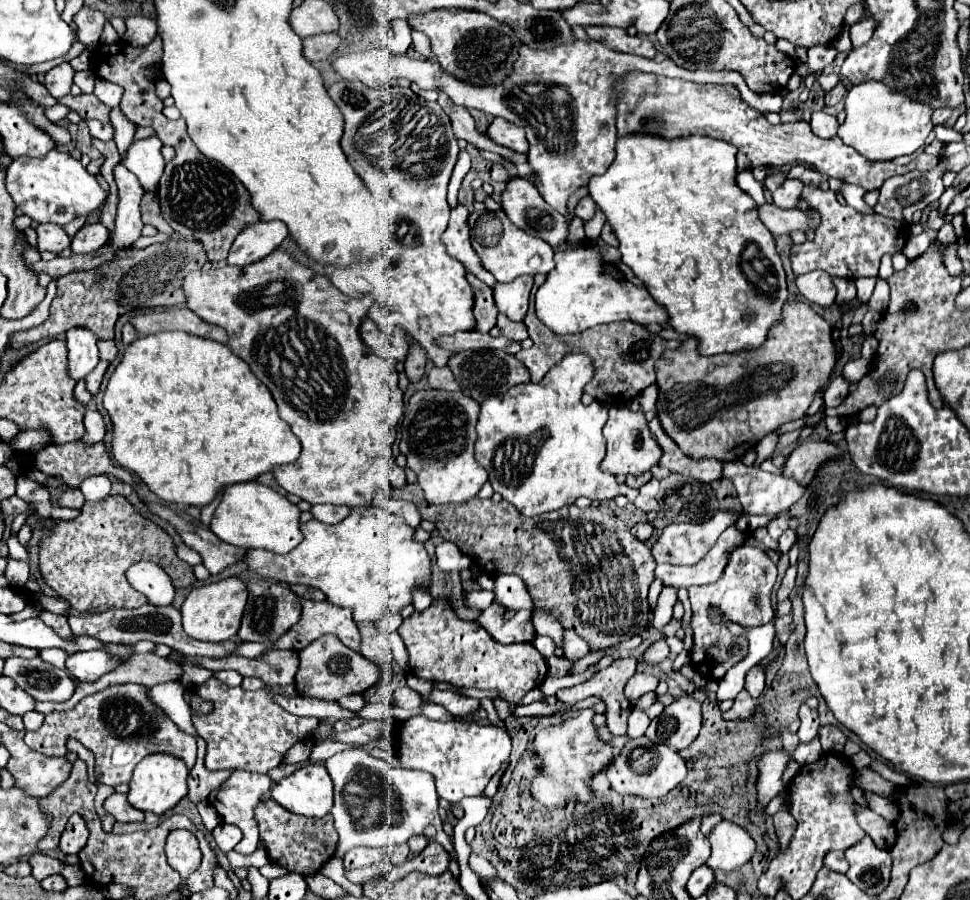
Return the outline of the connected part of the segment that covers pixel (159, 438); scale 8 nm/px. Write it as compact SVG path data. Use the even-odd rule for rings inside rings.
M159 332L159 334L141 336L135 342L131 342L127 346L119 366L115 368L115 372L109 378L109 384L107 384L107 390L105 390L105 398L103 398L103 406L109 412L111 422L113 422L113 450L111 452L115 456L115 460L123 468L127 468L133 474L137 474L151 488L151 492L155 492L159 498L163 498L167 502L183 504L183 506L205 506L205 504L209 504L215 498L215 492L221 486L255 480L259 474L269 472L275 464L295 462L299 458L299 452L301 452L299 438L295 438L291 428L279 418L277 404L275 404L271 392L267 390L267 386L263 386L257 380L257 376L251 372L247 362L243 362L243 358L233 354L229 350L229 346L225 346L221 342L215 342L215 340L193 336L193 334L187 334L187 332Z

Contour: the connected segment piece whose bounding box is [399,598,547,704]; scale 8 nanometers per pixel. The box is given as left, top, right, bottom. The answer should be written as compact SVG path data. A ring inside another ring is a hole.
M437 598L427 610L413 612L405 618L399 626L399 636L409 652L411 674L433 682L449 682L453 686L497 690L499 698L505 702L521 702L523 696L537 688L547 676L545 658L531 642L507 646L495 642L477 620L461 620L447 598Z

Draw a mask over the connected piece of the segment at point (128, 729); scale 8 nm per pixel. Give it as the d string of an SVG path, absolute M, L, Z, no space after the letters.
M119 684L109 686L97 694L83 698L73 710L49 712L45 722L35 732L25 734L25 744L45 756L64 757L69 738L79 740L97 758L97 782L115 786L129 782L133 768L147 754L167 752L181 758L187 768L195 766L197 742L193 736L179 730L149 698L147 688L141 684Z

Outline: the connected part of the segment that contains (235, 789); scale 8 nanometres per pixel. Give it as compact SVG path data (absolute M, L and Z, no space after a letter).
M233 772L217 790L213 790L209 794L209 802L217 808L217 812L221 814L223 822L235 824L241 832L243 838L241 842L235 846L235 852L239 854L253 854L257 850L257 842L259 842L259 830L257 830L257 822L253 818L253 808L257 806L257 802L261 800L261 796L271 788L271 778L267 774L251 774L251 772Z

